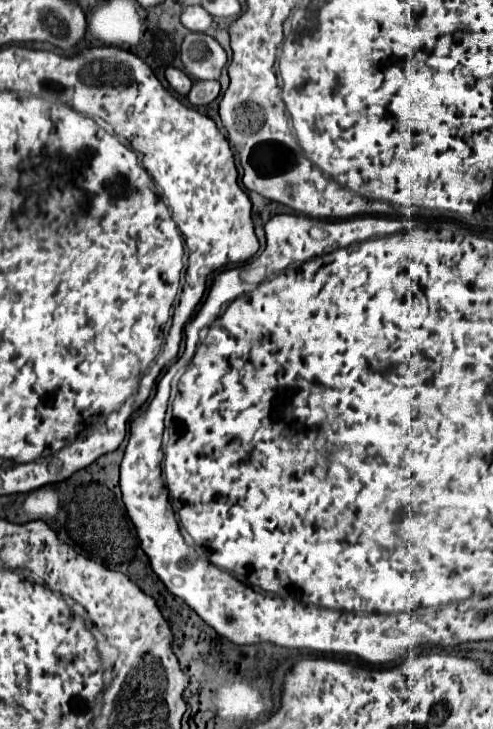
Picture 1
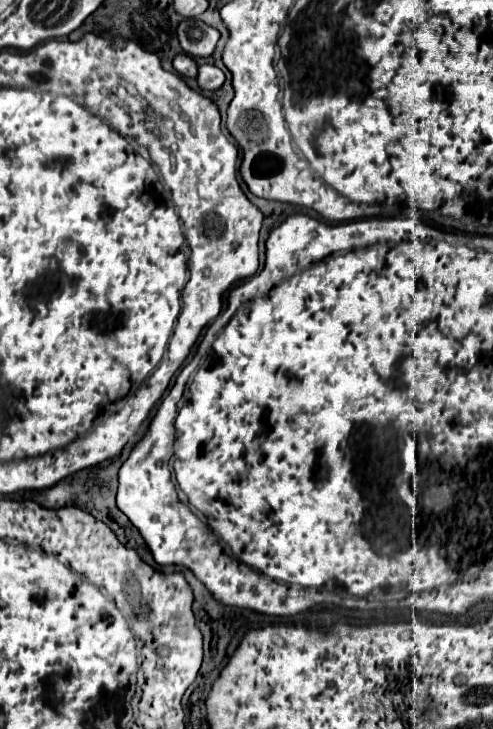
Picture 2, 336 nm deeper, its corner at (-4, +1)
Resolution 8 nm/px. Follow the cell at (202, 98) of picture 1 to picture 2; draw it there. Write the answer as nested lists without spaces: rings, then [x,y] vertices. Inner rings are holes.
[[[206,63],[206,65],[200,67],[198,85],[200,85],[202,89],[216,91],[216,89],[222,87],[222,83],[224,83],[224,73],[222,73],[222,69],[218,69],[216,65],[210,65],[210,63]]]

